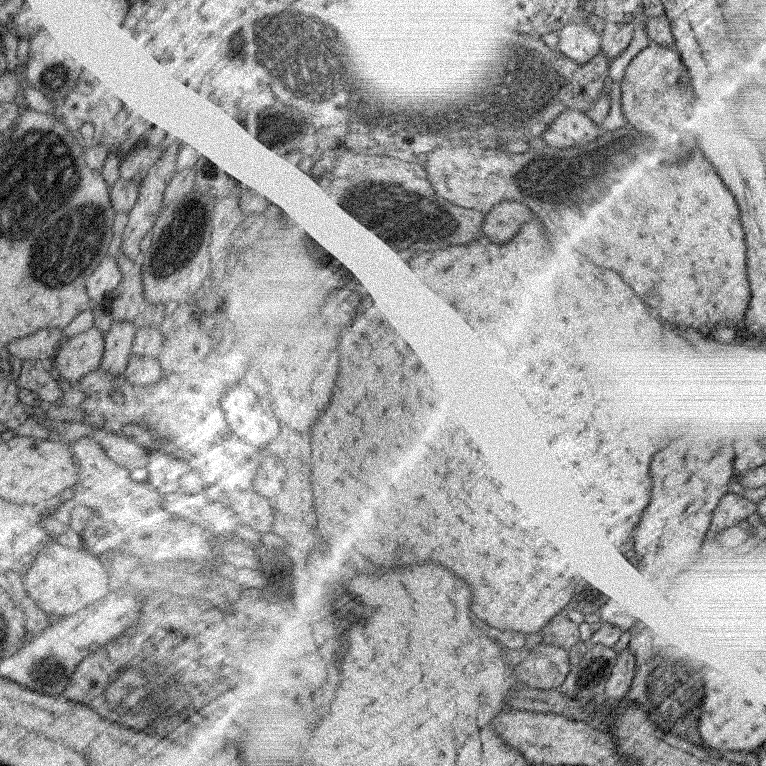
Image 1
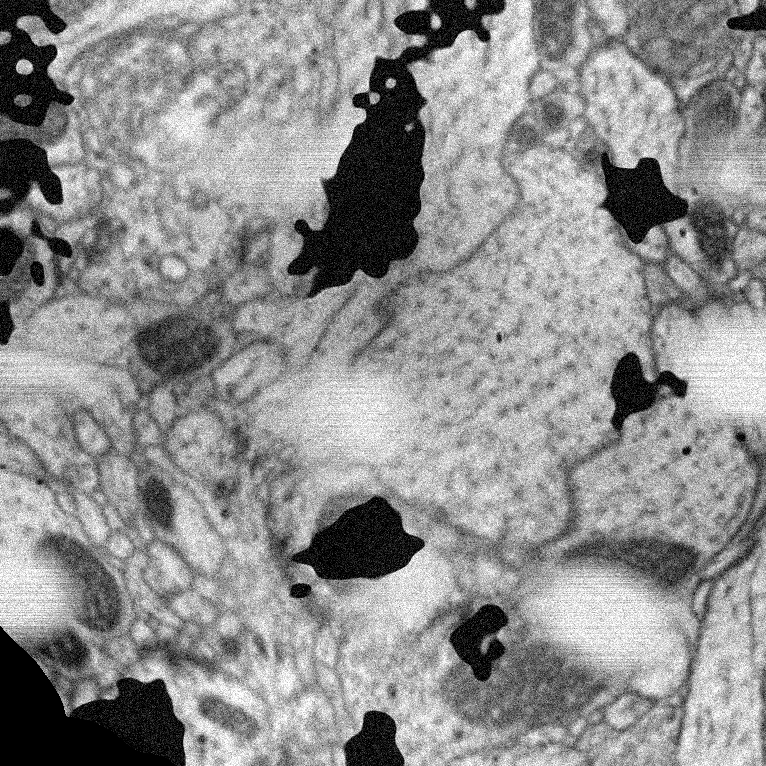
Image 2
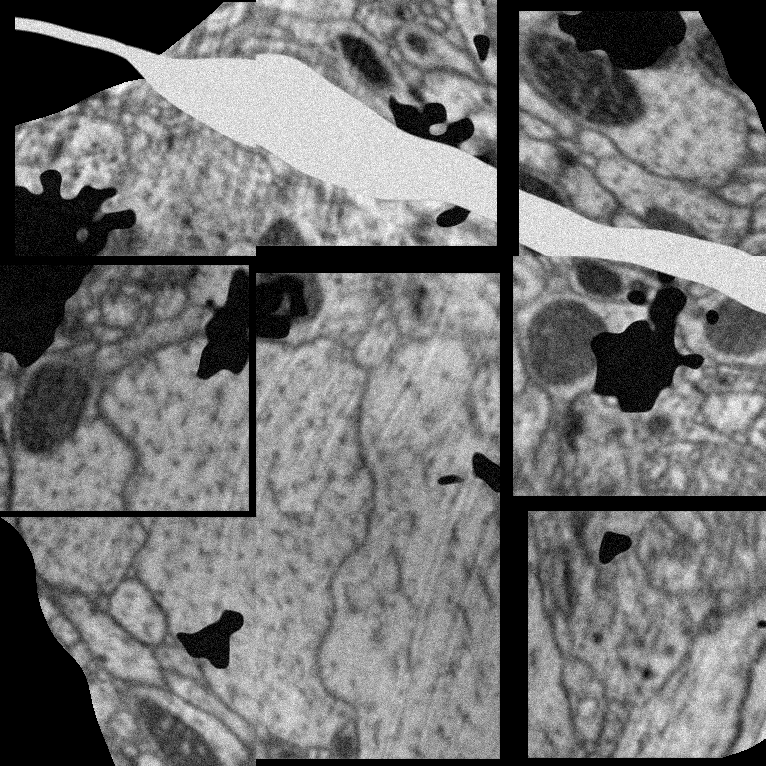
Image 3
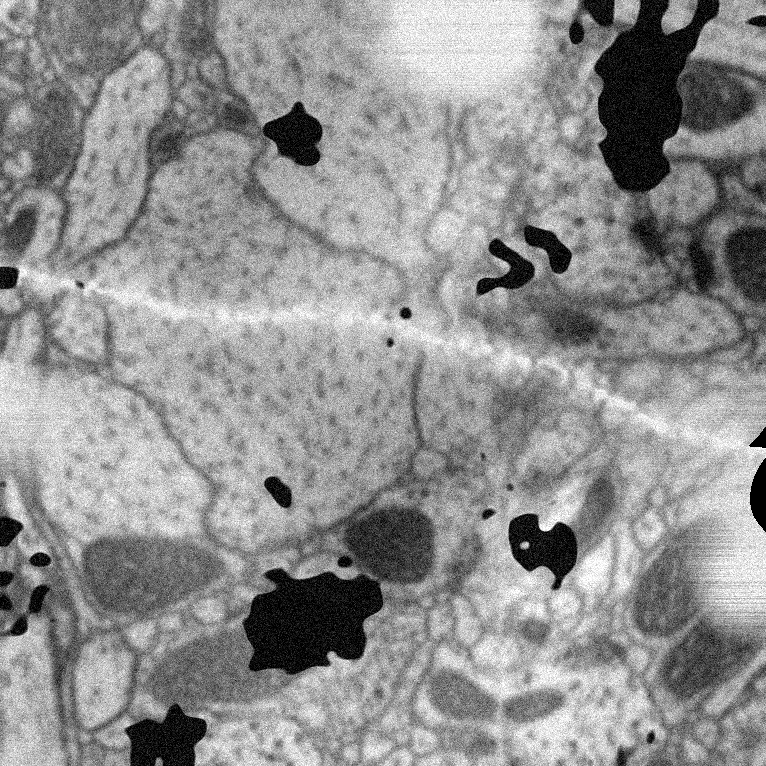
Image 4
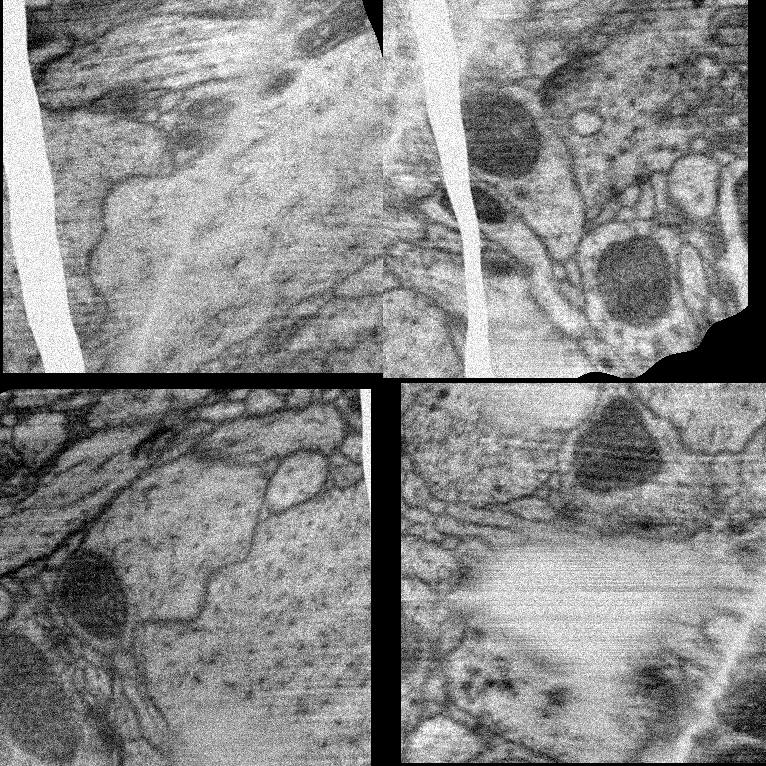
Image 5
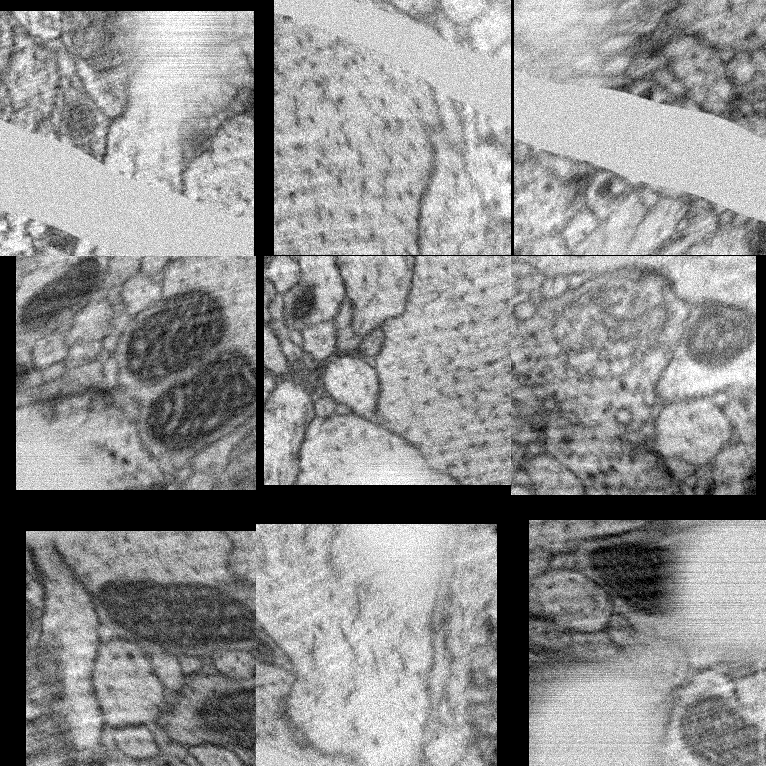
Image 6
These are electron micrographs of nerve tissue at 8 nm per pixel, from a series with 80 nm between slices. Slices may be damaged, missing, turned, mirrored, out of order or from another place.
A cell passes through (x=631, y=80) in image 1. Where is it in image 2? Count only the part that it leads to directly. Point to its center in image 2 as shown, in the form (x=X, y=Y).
(x=661, y=669)

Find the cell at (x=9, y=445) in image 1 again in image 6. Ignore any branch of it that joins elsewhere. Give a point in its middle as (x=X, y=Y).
(x=737, y=11)

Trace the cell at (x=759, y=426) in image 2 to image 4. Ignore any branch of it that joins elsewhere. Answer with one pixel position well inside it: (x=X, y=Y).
(x=16, y=377)

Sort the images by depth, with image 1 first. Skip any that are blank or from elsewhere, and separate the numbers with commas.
1, 6, 4, 2, 5, 3

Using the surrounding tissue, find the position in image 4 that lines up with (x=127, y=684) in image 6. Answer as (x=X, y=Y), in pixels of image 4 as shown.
(x=108, y=673)

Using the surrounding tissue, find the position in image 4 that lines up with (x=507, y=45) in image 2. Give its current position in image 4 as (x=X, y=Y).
(x=235, y=23)

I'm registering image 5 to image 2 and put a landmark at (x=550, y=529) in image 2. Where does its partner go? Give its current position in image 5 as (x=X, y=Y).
(x=149, y=655)

